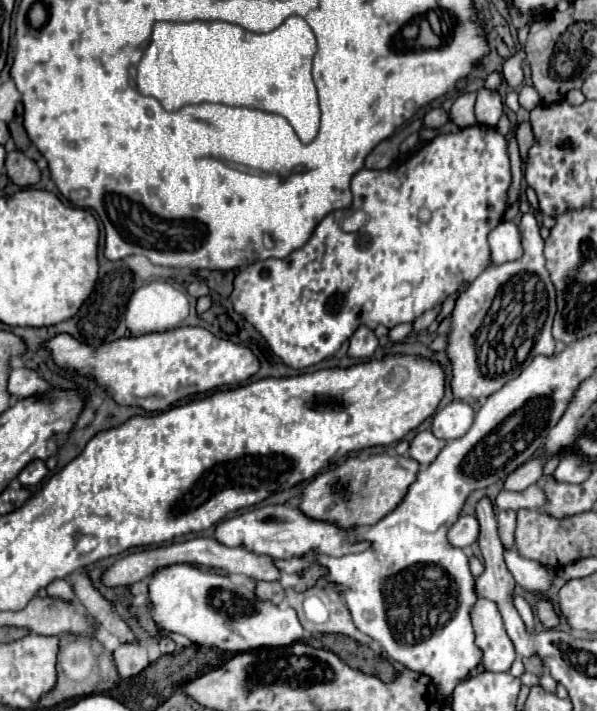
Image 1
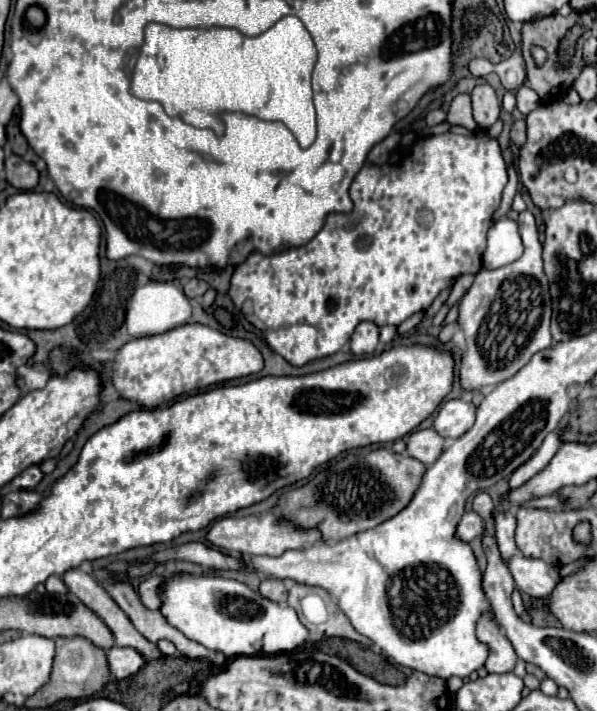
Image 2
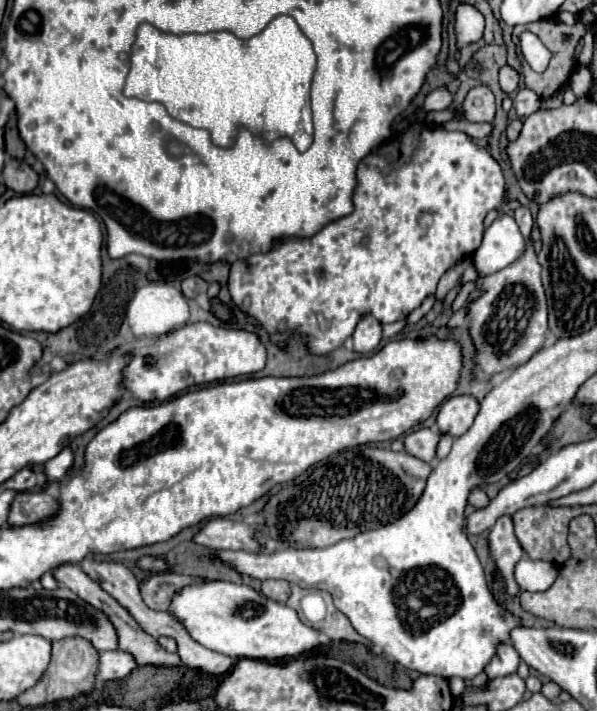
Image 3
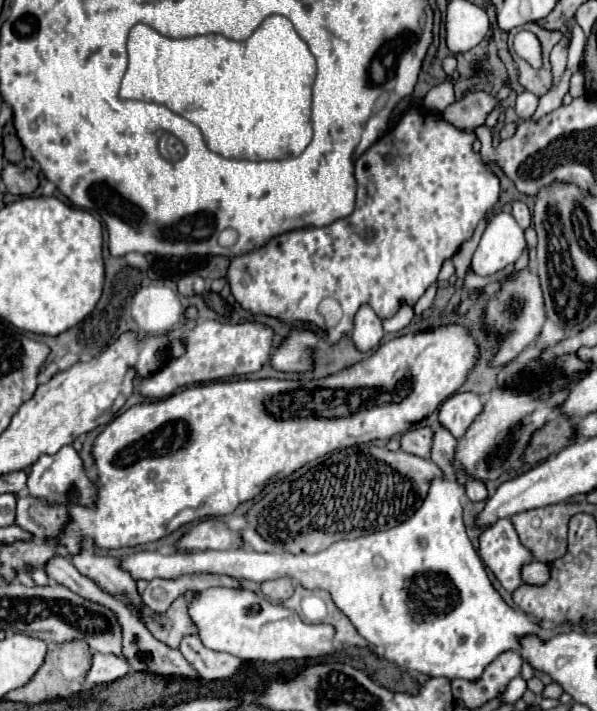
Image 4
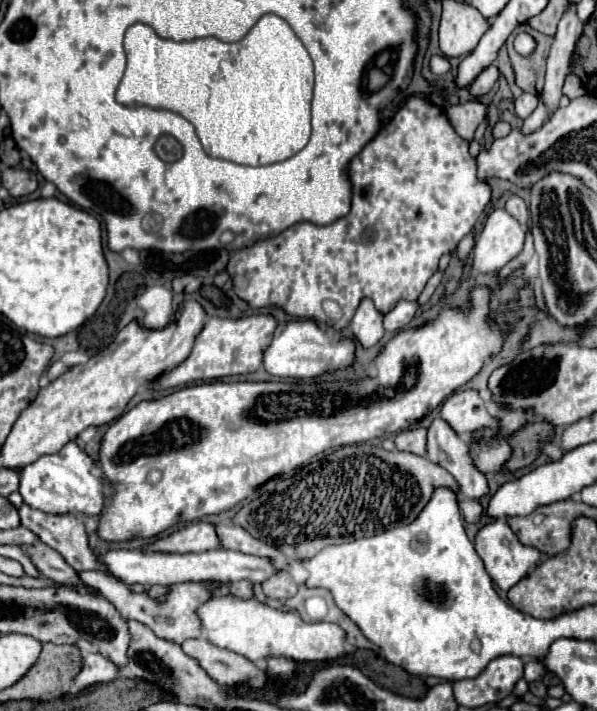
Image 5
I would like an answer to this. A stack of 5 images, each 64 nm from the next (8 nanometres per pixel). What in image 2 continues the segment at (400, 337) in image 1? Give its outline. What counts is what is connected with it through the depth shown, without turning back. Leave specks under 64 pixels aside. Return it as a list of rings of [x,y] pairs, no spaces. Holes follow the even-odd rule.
[[[422,310],[405,320],[402,324],[400,324],[397,327],[398,334],[404,334],[414,329],[422,321],[425,312],[425,310]]]

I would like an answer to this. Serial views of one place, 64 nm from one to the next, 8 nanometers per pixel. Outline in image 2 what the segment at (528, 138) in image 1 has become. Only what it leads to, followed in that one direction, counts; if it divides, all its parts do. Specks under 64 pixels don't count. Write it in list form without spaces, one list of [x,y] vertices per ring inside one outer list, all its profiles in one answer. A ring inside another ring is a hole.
[[[516,120],[516,122],[512,124],[510,138],[512,138],[512,142],[514,142],[516,146],[522,146],[522,144],[526,142],[526,124],[524,124],[524,120]]]

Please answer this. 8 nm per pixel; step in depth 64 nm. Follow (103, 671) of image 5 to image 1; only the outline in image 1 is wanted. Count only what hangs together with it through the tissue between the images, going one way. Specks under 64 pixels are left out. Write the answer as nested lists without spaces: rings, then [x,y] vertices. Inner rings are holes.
[[[120,644],[114,650],[114,662],[120,678],[136,676],[136,672],[142,672],[150,664],[146,646],[142,644]]]

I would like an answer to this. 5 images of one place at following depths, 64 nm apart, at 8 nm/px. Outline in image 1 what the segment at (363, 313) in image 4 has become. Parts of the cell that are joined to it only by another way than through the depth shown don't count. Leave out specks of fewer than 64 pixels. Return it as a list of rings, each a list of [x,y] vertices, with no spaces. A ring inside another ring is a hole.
[[[360,326],[350,338],[348,356],[352,356],[352,358],[370,358],[374,354],[376,346],[378,346],[378,338],[376,338],[374,330],[368,328],[368,326]]]

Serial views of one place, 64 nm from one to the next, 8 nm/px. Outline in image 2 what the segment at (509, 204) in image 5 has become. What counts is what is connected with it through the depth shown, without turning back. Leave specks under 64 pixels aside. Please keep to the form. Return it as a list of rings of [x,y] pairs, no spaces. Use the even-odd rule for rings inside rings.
[[[524,210],[518,214],[518,226],[524,242],[524,254],[508,266],[496,270],[480,270],[476,274],[474,284],[470,286],[470,290],[460,302],[458,324],[464,328],[464,336],[466,336],[466,352],[462,354],[462,366],[460,366],[460,384],[464,390],[482,390],[484,386],[508,380],[522,366],[526,366],[536,352],[552,346],[552,336],[550,336],[552,308],[548,296],[548,280],[542,270],[542,246],[538,242],[536,220],[528,210]]]

